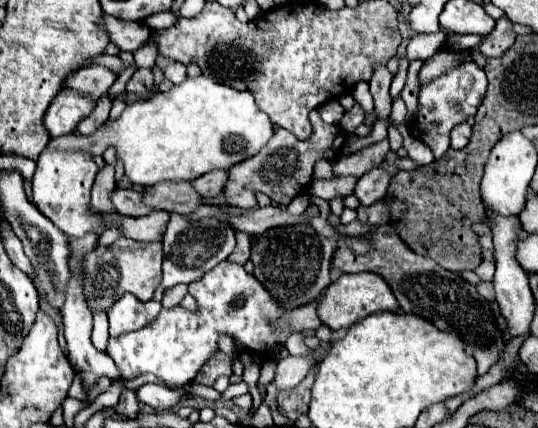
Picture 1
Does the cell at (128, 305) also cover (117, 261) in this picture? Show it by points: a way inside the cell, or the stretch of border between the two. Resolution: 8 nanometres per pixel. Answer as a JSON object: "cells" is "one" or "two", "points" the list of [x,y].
{"cells":"two","points":[[106,313],[109,311],[111,304],[114,304],[115,300],[121,299],[125,294],[132,294],[136,299],[143,302],[151,301],[153,298]]}

